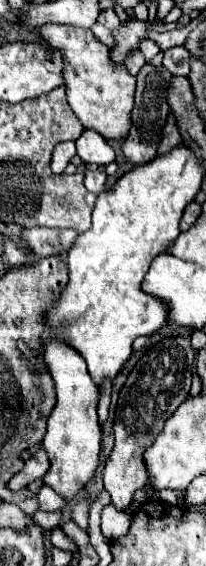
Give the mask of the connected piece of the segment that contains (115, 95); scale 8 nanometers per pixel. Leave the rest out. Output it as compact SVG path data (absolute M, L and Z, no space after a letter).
M47 24L39 30L41 36L53 46L61 48L65 56L65 88L67 100L77 118L85 128L99 132L105 140L121 142L129 136L131 128L131 110L135 94L135 78L127 68L113 68L109 64L109 52L103 42L99 42L91 30L77 26L55 26Z

